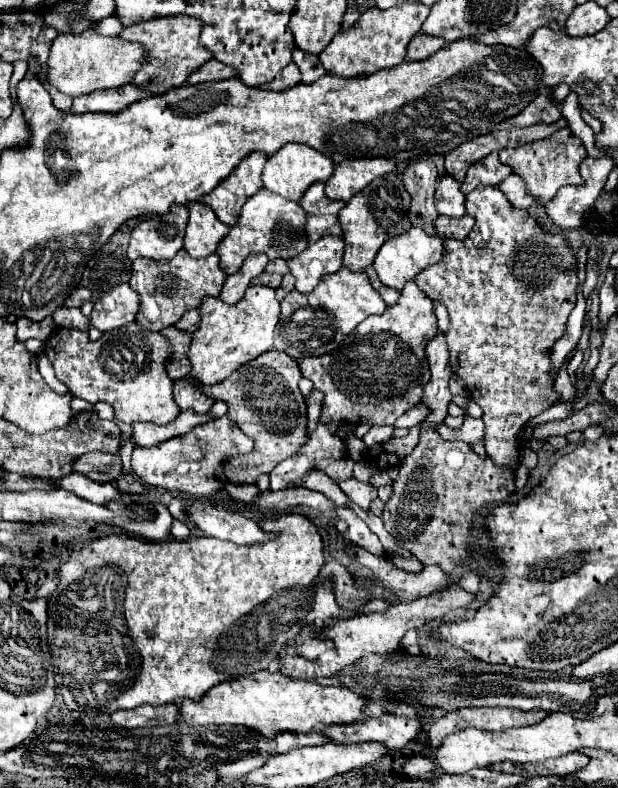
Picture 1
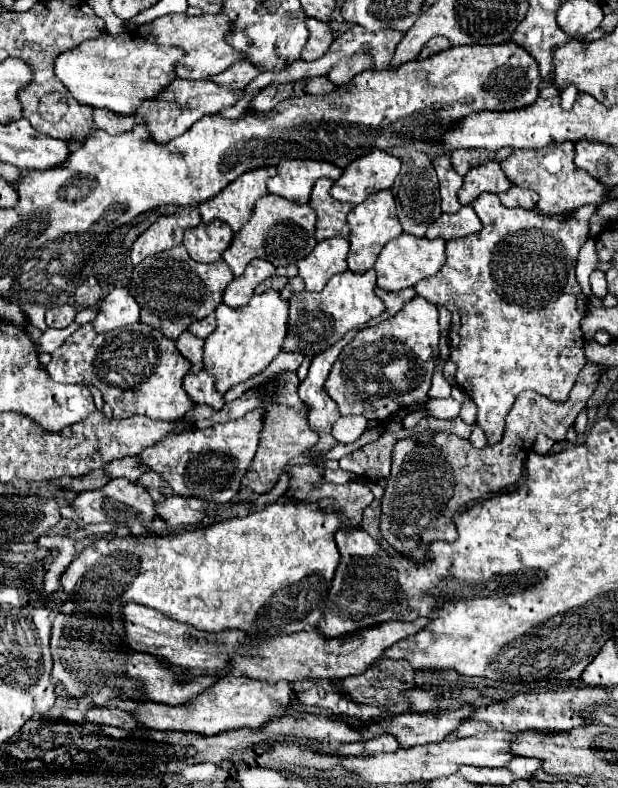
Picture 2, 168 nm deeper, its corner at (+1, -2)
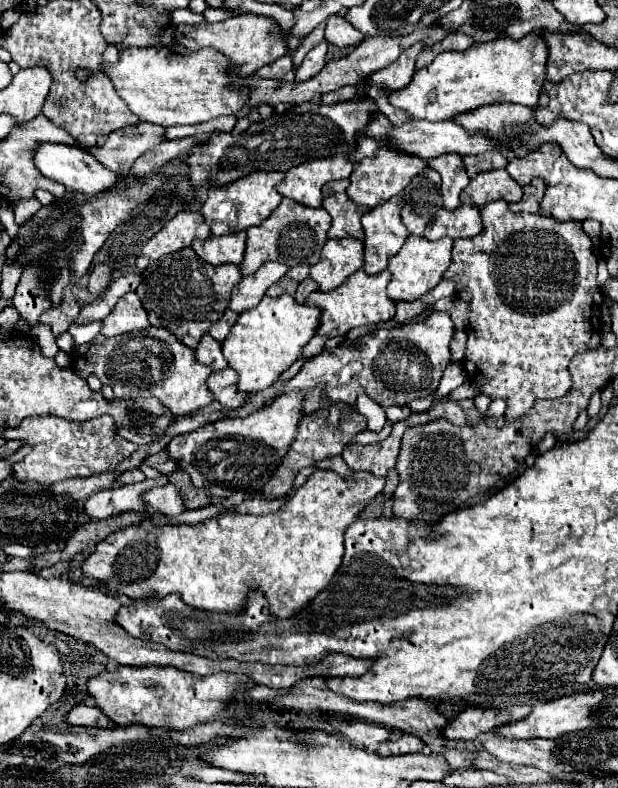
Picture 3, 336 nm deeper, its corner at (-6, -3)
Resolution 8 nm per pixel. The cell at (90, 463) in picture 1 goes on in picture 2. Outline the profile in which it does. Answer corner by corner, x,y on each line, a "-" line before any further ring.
121,458
117,462
109,462
109,466
105,466
103,470
109,478
127,478
131,482
139,480
139,476
147,472
139,458

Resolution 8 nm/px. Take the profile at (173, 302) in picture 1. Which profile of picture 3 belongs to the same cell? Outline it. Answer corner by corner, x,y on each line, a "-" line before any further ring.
188,247
150,263
148,269
142,271
142,283
136,293
148,313
150,325
168,327
168,331
172,331
184,345
194,349
204,333
208,333
208,327
228,309
230,291
236,283
240,283
240,279
242,273
238,265
214,267

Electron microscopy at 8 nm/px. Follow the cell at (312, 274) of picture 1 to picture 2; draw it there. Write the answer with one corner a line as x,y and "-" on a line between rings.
337,236
317,242
313,252
297,262
299,276
305,282
305,290
309,292
323,290
323,286
329,282
333,274
345,272
347,252
349,252
349,242
345,238

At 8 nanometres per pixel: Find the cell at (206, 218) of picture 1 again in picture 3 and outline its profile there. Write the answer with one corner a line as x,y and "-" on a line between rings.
246,231
224,235
224,237
210,237
206,241
194,241
192,249
198,257
208,261
210,265
224,265
234,263
240,265
244,261
244,243

